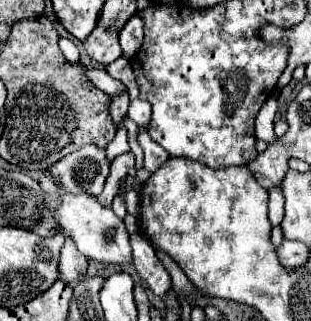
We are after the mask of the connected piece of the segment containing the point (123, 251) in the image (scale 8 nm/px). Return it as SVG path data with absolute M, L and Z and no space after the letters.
M44 171L38 181L40 181L44 193L48 193L48 195L60 195L60 197L62 197L62 203L60 203L60 207L56 209L56 219L58 219L58 223L60 223L62 229L70 231L70 235L72 235L76 247L78 247L88 259L102 261L102 263L118 263L118 265L132 263L130 233L128 233L124 221L118 219L110 207L102 207L96 197L90 197L90 195L86 195L86 193L72 195L72 193L62 191L62 189L56 185L56 181L50 177L48 171Z

